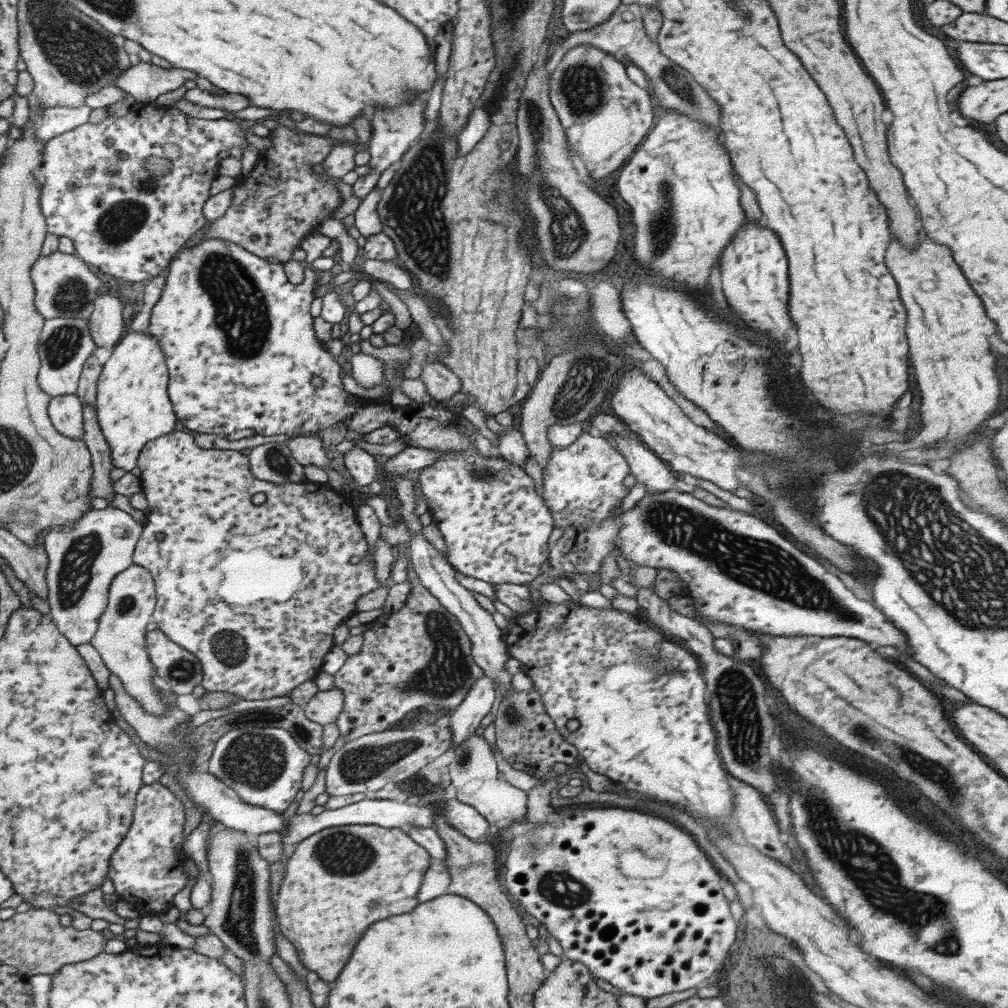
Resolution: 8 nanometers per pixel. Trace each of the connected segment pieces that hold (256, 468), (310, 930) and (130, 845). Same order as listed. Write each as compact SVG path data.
M284 439L259 444L251 448L246 457L249 470L256 479L276 486L288 484L287 482L307 482L303 466L291 456Z
M345 824L341 826L329 826L316 834L308 836L302 842L297 843L297 848L293 850L293 854L284 863L284 873L280 882L280 890L275 902L274 911L278 922L278 928L281 934L287 938L287 942L291 942L291 946L295 948L298 960L307 971L313 972L321 980L325 982L333 982L337 978L337 974L341 972L341 968L345 967L347 958L351 956L351 950L355 946L355 942L361 938L361 934L365 932L365 928L371 922L395 916L395 914L405 914L415 908L418 904L416 895L423 881L423 875L427 871L430 857L428 853L421 847L412 842L408 836L397 828L387 829L375 824Z
M160 783L142 784L135 795L135 806L133 807L133 818L127 827L127 833L123 835L122 842L110 855L110 863L106 878L114 886L115 894L119 900L125 896L125 902L129 904L151 904L157 902L157 910L167 911L172 907L173 896L180 892L185 886L188 878L183 875L179 848L183 836L183 807L171 790Z

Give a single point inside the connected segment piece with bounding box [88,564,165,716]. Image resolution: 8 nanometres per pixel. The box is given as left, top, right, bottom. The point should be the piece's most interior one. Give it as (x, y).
(119, 639)

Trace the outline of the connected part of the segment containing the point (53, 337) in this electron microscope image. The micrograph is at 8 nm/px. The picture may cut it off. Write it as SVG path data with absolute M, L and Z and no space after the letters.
M50 318L43 321L39 331L37 355L40 361L36 384L47 396L55 397L76 392L83 364L95 350L89 335L87 319Z

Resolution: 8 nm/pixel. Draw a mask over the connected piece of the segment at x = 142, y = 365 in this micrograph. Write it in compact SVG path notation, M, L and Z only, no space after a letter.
M129 331L114 344L113 353L105 360L98 377L96 400L93 403L97 427L111 449L111 463L115 468L122 468L125 472L135 468L139 450L146 442L172 432L176 419L166 394L167 384L168 371L161 345L149 331Z

